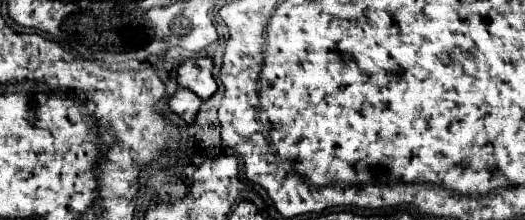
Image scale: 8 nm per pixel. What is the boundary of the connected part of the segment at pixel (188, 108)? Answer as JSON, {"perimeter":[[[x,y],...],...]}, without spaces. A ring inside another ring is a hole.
{"perimeter":[[[177,89],[177,93],[169,99],[169,107],[173,113],[181,115],[187,123],[193,123],[197,113],[199,113],[199,107],[201,107],[201,99],[197,95],[193,95],[189,89]]]}

